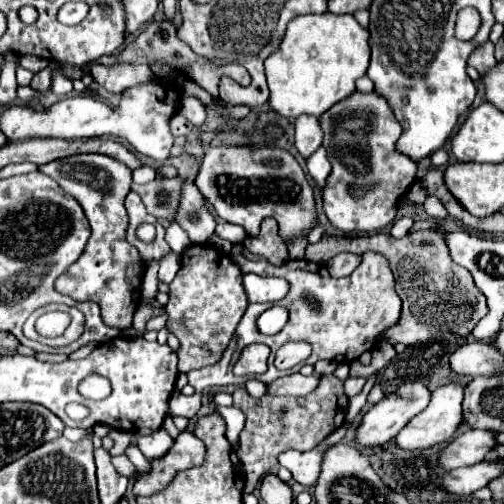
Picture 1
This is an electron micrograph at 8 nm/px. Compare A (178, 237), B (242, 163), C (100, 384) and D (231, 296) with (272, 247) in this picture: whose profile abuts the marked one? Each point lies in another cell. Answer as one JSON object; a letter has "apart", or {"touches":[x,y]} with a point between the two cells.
{"A":"apart","B":{"touches":[261,222]},"C":"apart","D":"apart"}

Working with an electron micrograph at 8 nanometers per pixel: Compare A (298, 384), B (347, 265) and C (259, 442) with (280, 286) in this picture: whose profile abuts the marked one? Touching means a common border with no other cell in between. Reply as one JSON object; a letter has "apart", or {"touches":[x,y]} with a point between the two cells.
{"A":"apart","B":"apart","C":"apart"}

